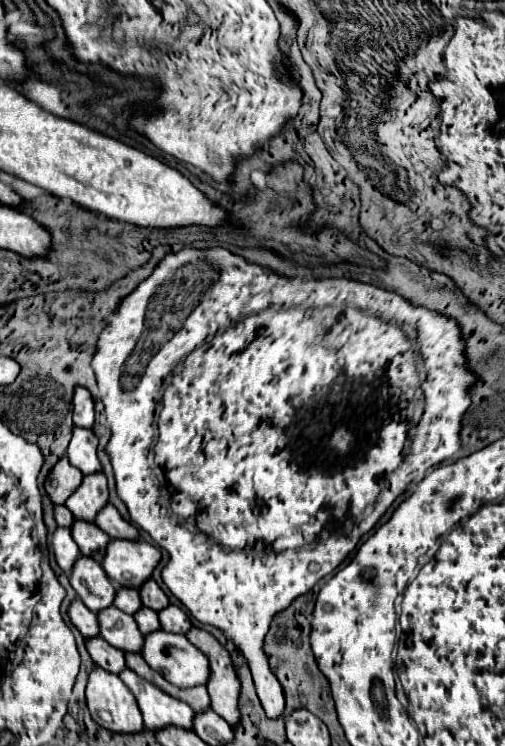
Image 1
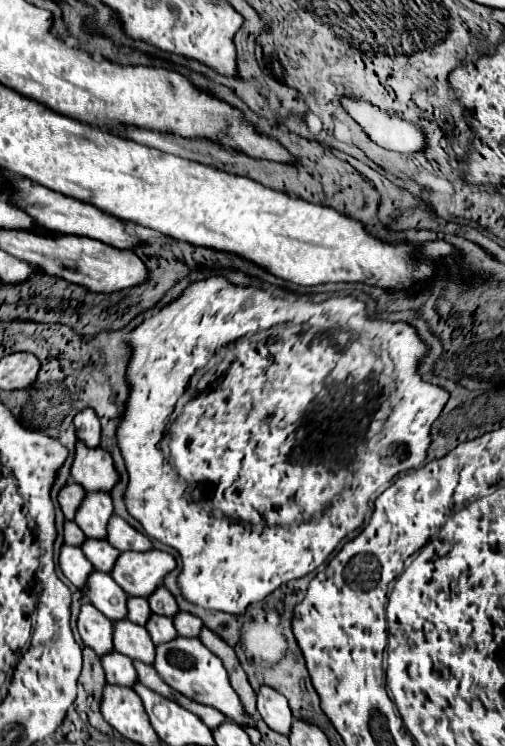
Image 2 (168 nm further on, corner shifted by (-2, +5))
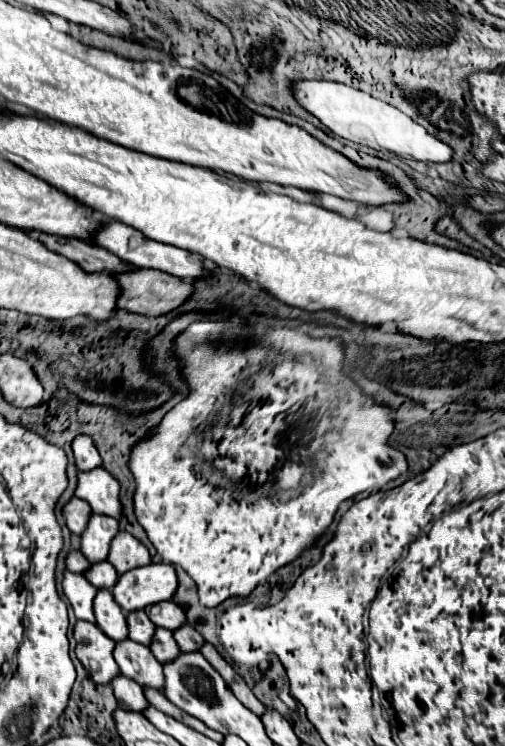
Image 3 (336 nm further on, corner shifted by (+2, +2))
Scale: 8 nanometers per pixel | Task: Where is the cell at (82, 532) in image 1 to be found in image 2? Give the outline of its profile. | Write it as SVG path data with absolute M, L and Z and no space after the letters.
M86 540L82 544L82 552L86 558L90 558L94 570L106 574L110 574L120 556L120 550L114 550L108 542L94 542L94 540Z

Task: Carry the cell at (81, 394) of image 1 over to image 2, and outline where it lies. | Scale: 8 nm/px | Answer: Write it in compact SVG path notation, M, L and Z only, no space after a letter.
M82 410L74 418L74 426L76 426L76 438L80 442L84 442L88 448L98 448L98 444L100 444L100 422L92 410Z

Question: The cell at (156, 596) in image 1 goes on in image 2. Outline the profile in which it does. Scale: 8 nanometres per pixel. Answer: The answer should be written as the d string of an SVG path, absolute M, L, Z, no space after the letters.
M160 586L150 598L150 608L154 614L160 614L160 616L168 616L168 618L174 618L174 614L178 614L178 604L174 600L174 596L164 588Z

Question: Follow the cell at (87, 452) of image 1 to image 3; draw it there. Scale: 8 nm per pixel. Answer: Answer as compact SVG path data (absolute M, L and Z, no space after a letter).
M98 467L78 473L76 497L88 501L94 513L106 513L114 519L120 519L122 505L118 493L120 493L120 485L106 469Z

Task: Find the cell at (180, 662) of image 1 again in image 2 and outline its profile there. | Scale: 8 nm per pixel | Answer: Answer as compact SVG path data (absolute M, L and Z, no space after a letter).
M180 636L174 642L166 642L162 646L156 646L154 668L160 674L160 678L172 690L180 692L182 696L188 696L190 700L194 700L198 704L212 706L212 708L220 710L230 722L234 722L238 726L252 726L252 728L256 726L256 722L246 714L246 710L244 710L238 694L230 686L228 672L226 672L224 664L198 638L182 638Z

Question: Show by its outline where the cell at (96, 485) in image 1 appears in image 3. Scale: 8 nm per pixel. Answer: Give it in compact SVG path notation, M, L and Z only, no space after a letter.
M92 513L86 531L80 535L80 549L90 563L104 561L108 557L108 545L118 533L118 521L114 517Z

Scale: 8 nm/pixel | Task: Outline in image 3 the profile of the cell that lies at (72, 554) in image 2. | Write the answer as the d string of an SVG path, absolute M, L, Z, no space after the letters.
M66 569L64 579L62 579L62 589L64 589L64 595L68 597L70 605L74 607L76 619L94 621L94 613L92 613L92 601L96 595L94 585L90 585L90 581L86 581L86 577L82 573L70 573Z

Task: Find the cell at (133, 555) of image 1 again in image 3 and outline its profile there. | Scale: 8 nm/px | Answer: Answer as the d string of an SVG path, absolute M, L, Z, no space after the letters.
M150 563L146 567L138 567L138 569L130 569L128 573L122 573L118 577L118 583L112 587L112 595L116 599L116 603L126 611L136 611L136 609L144 609L146 605L154 605L160 601L166 601L174 595L178 585L178 577L176 577L176 569L170 563Z

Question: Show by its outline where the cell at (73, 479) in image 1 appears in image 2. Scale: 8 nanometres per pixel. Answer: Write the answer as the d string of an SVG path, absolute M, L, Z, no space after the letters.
M66 484L62 488L62 492L58 494L58 502L60 502L60 508L62 508L66 520L74 520L76 510L82 504L84 496L86 496L86 492L78 484Z

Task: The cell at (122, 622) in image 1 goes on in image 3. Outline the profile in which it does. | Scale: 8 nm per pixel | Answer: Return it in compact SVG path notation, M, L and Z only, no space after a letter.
M130 639L118 641L114 649L114 659L122 675L134 679L142 687L154 687L162 691L162 663L150 653L148 645L138 645Z

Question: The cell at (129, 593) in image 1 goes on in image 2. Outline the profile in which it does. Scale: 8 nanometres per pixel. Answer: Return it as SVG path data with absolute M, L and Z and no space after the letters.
M128 598L128 620L138 624L138 626L144 626L150 618L150 606L148 606L148 600L146 598Z

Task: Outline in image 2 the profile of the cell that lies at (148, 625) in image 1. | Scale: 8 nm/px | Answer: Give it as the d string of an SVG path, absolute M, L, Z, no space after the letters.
M156 614L150 616L150 622L146 624L146 630L148 630L148 634L152 636L152 642L154 642L156 646L178 638L178 632L176 632L172 620L170 620L170 618L156 616Z

